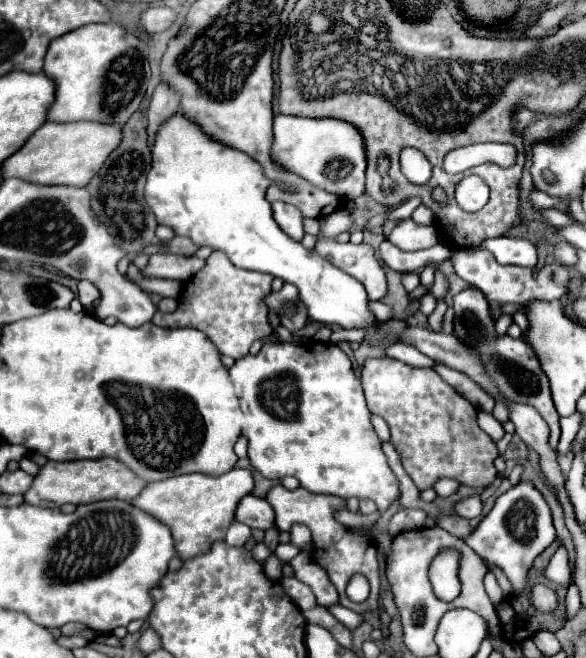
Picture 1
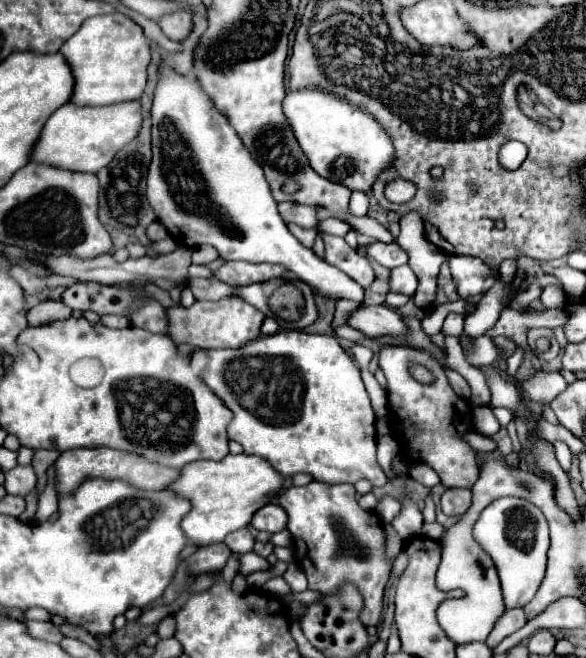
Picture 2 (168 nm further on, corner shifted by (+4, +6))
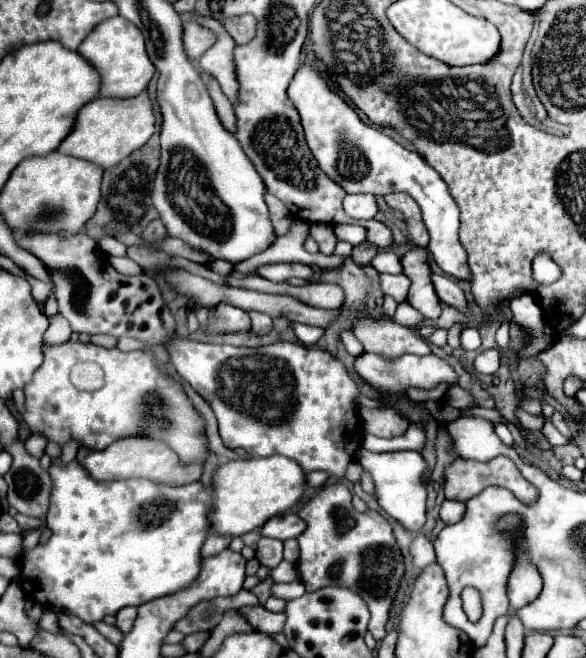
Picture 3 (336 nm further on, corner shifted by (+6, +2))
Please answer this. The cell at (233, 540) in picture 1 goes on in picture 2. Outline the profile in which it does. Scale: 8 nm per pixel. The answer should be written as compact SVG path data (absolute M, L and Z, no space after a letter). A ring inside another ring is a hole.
M243 528L243 530L239 530L239 532L233 532L233 534L229 534L227 538L225 538L225 544L227 546L231 546L231 550L233 552L249 552L251 548L253 548L253 536L251 536L251 532L247 530L247 528Z

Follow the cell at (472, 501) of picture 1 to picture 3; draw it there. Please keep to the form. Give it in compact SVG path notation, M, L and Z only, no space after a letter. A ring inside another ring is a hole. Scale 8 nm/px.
M445 500L441 504L441 514L439 516L441 516L441 520L445 524L455 524L455 522L459 522L463 518L465 510L467 510L467 506L463 502L459 502L459 500Z

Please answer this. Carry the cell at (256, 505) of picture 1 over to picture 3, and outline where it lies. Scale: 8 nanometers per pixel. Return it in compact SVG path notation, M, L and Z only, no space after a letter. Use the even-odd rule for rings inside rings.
M287 512L287 514L267 520L261 528L261 536L285 542L289 538L297 538L303 530L305 530L305 522L299 516L295 516L293 512Z

